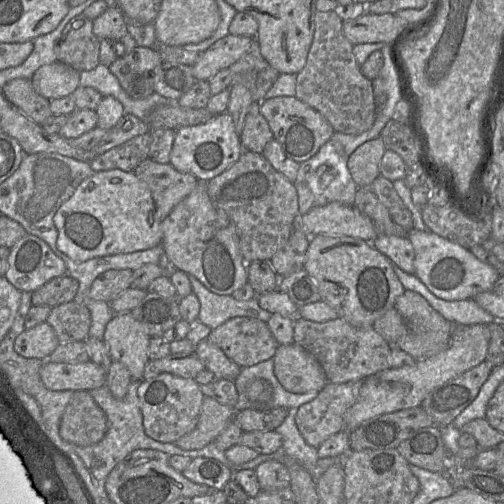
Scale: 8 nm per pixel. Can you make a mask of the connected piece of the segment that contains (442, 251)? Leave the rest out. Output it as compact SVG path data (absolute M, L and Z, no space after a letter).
M413 228L407 238L415 252L414 275L438 298L446 301L473 299L480 293L490 291L500 278L493 266L480 261L469 249L431 231Z

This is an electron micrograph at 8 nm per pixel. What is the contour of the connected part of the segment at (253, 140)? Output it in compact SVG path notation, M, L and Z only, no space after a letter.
M254 102L246 114L244 128L240 134L243 150L262 154L266 145L273 139L267 120L260 112L260 103Z

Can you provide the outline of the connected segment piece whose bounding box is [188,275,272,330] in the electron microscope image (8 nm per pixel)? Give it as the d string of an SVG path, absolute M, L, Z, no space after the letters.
M188 275L188 278L190 280L192 290L200 302L200 311L197 320L212 330L234 317L246 316L256 318L263 322L268 322L268 320L271 318L272 314L259 306L257 297L247 301L236 300L232 295L218 295L211 292L192 275Z

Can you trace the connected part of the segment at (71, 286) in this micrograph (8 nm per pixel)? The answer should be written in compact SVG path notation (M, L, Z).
M65 274L55 277L32 292L31 303L34 306L55 307L73 301L79 288L78 281Z

